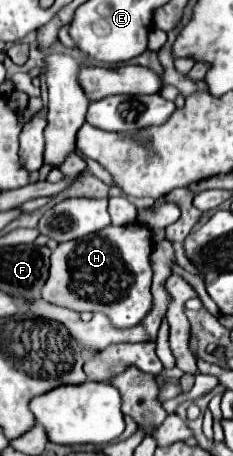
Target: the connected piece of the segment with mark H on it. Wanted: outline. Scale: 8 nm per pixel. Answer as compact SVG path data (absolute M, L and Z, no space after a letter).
M130 223L130 225L108 225L102 231L96 231L84 239L74 239L60 243L52 255L50 255L50 277L42 289L42 299L60 307L68 307L72 311L100 311L110 317L110 321L120 327L134 327L138 325L144 315L152 307L152 265L150 265L150 253L152 253L152 233L142 223Z

